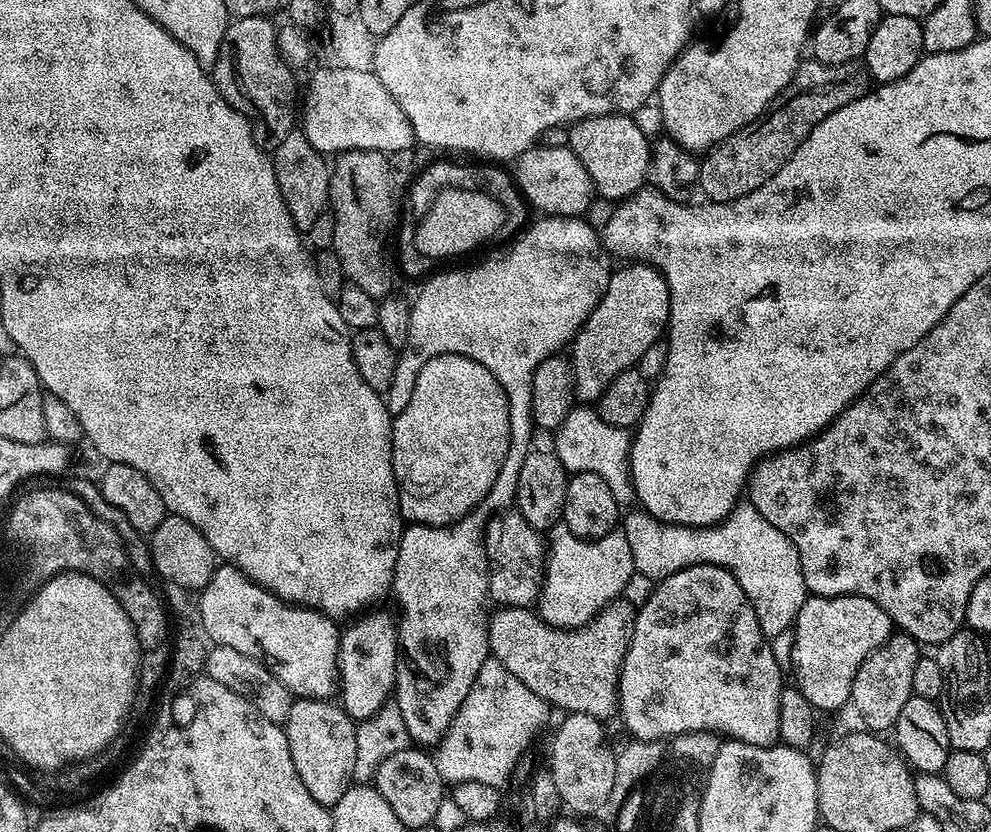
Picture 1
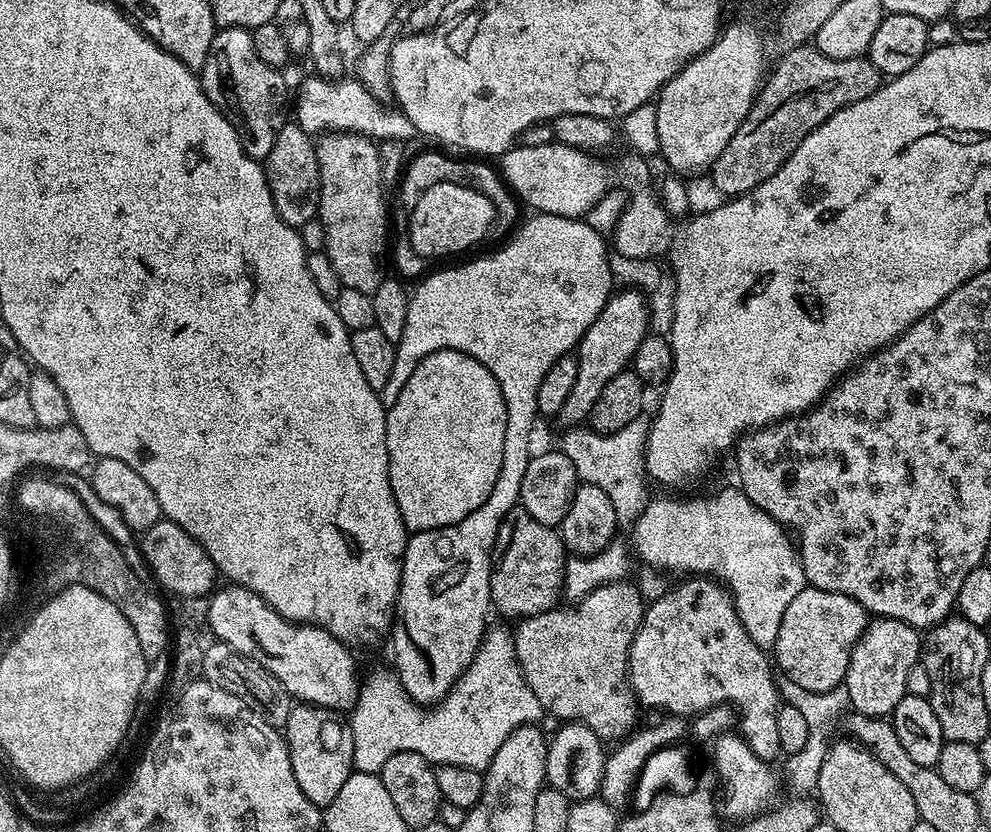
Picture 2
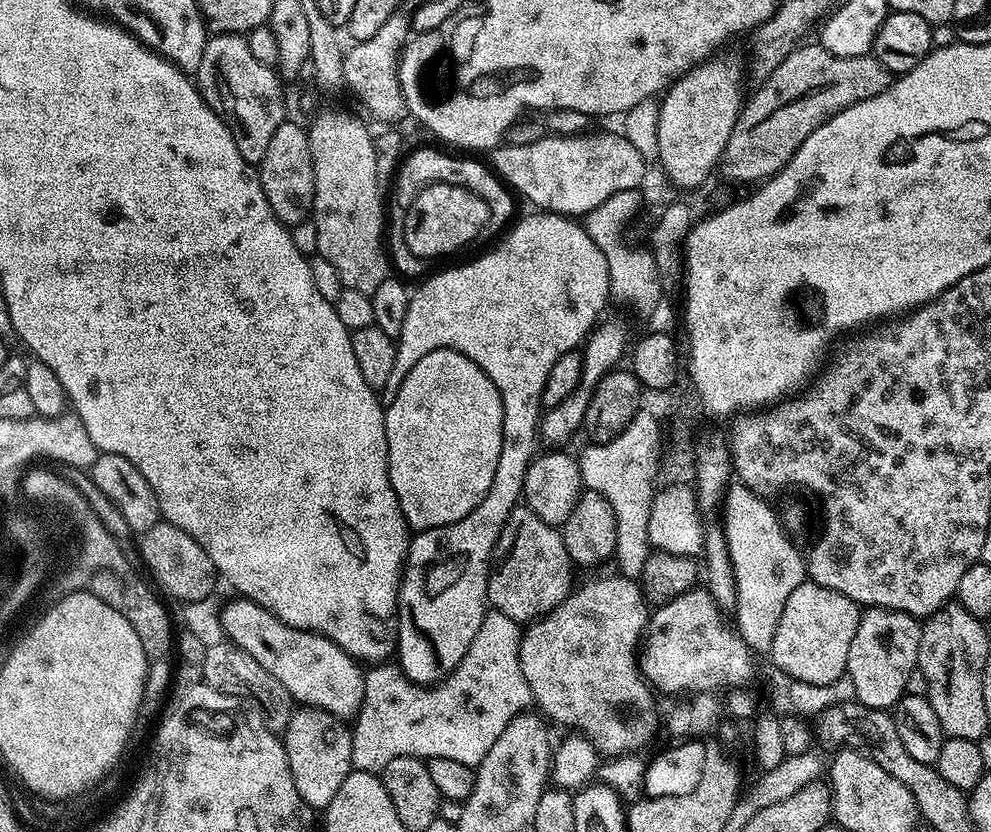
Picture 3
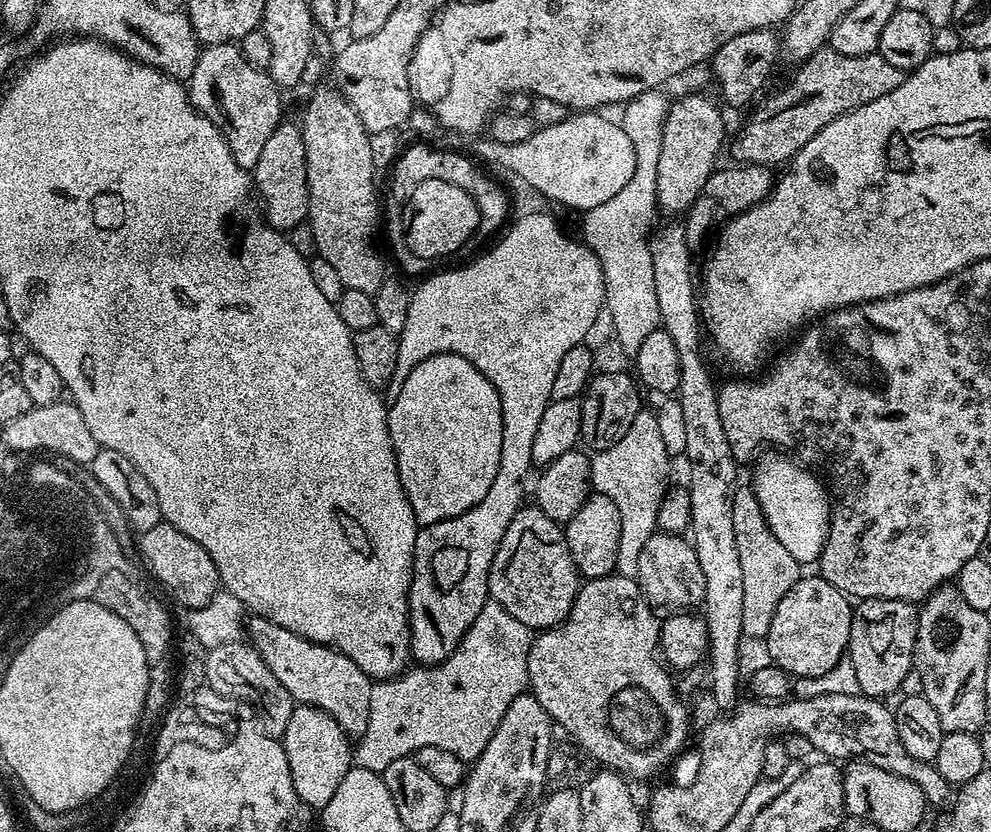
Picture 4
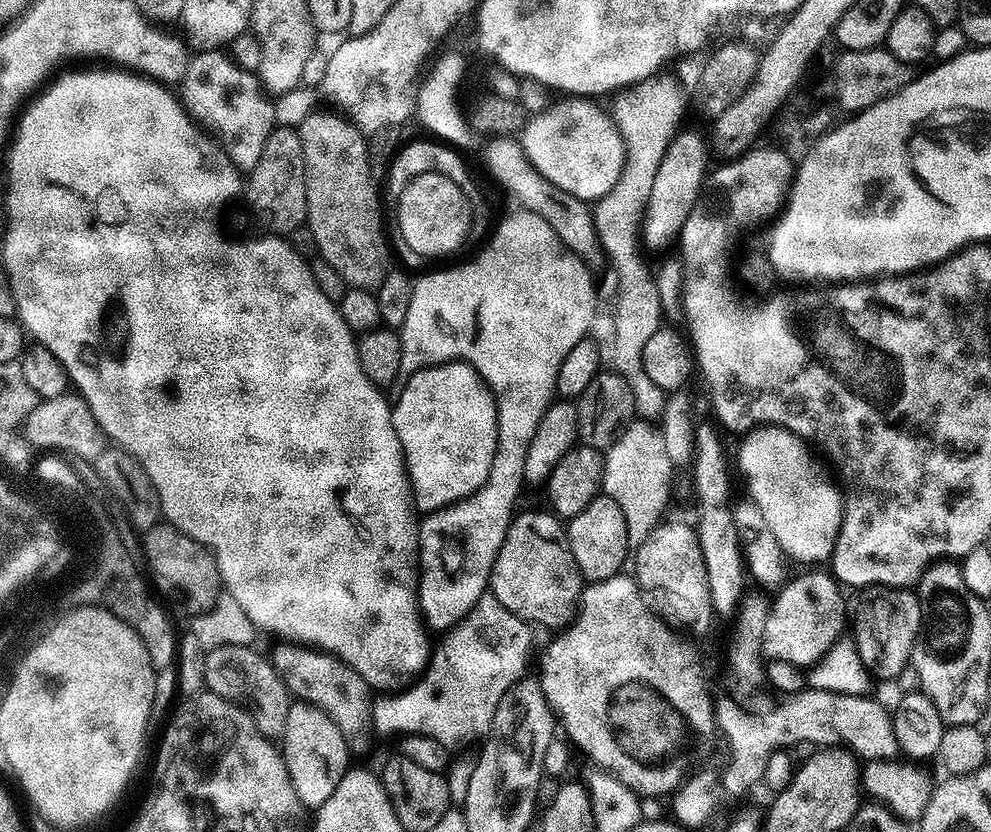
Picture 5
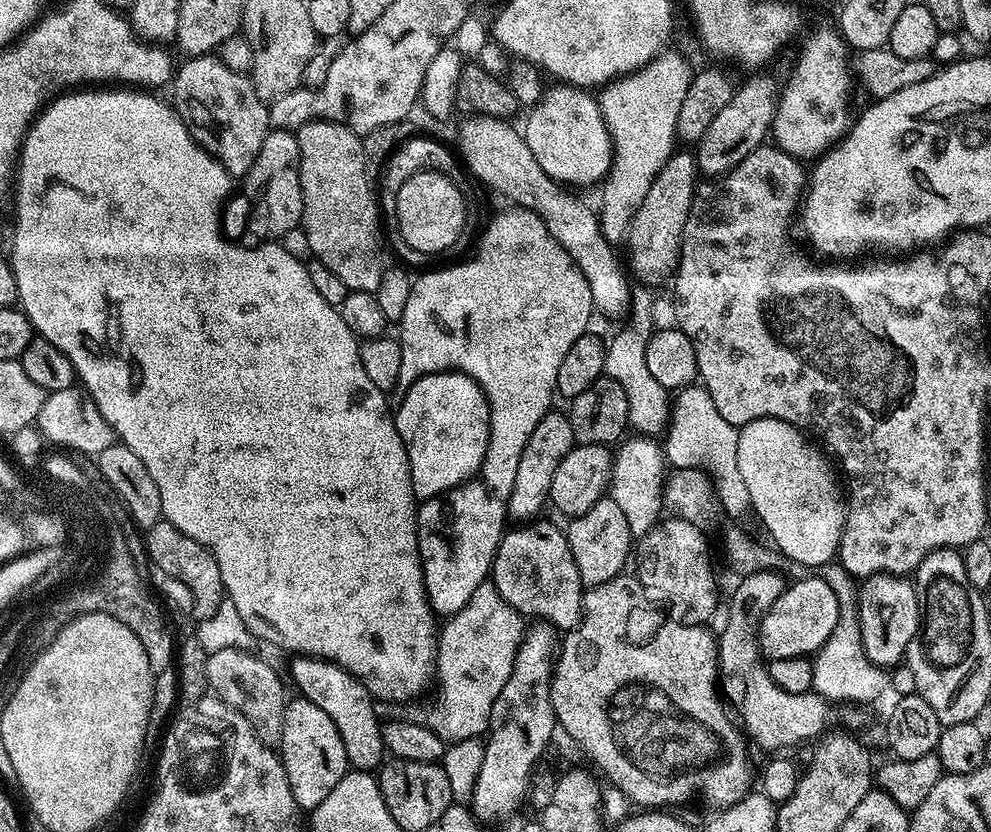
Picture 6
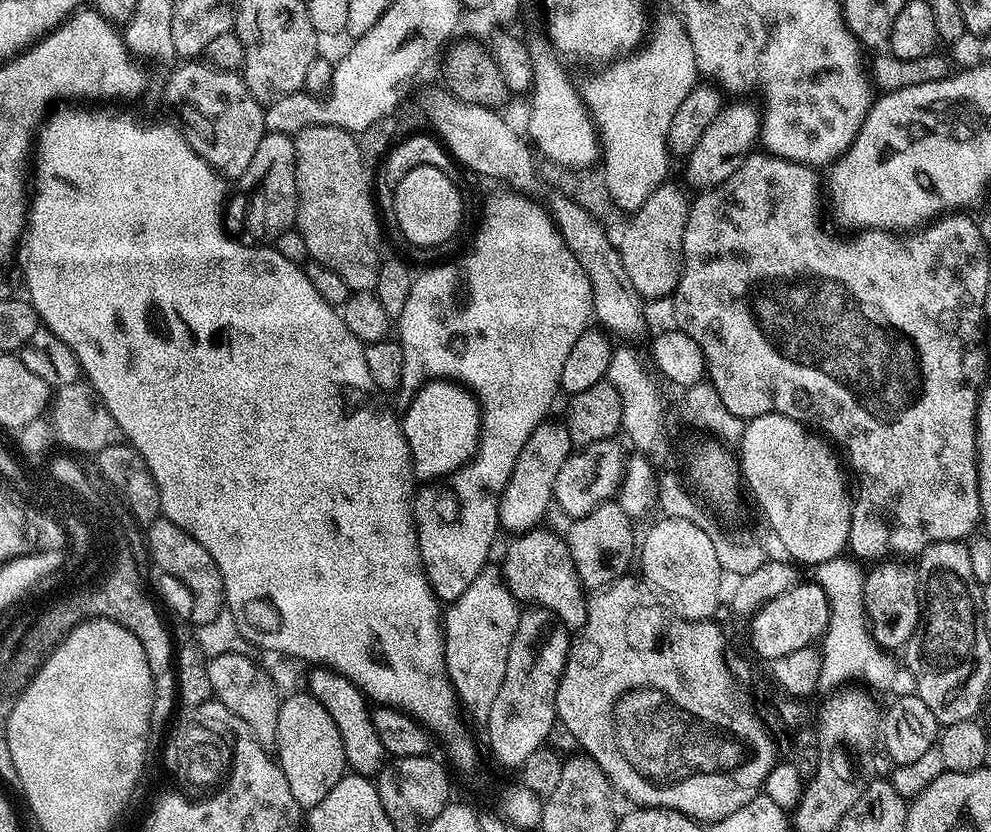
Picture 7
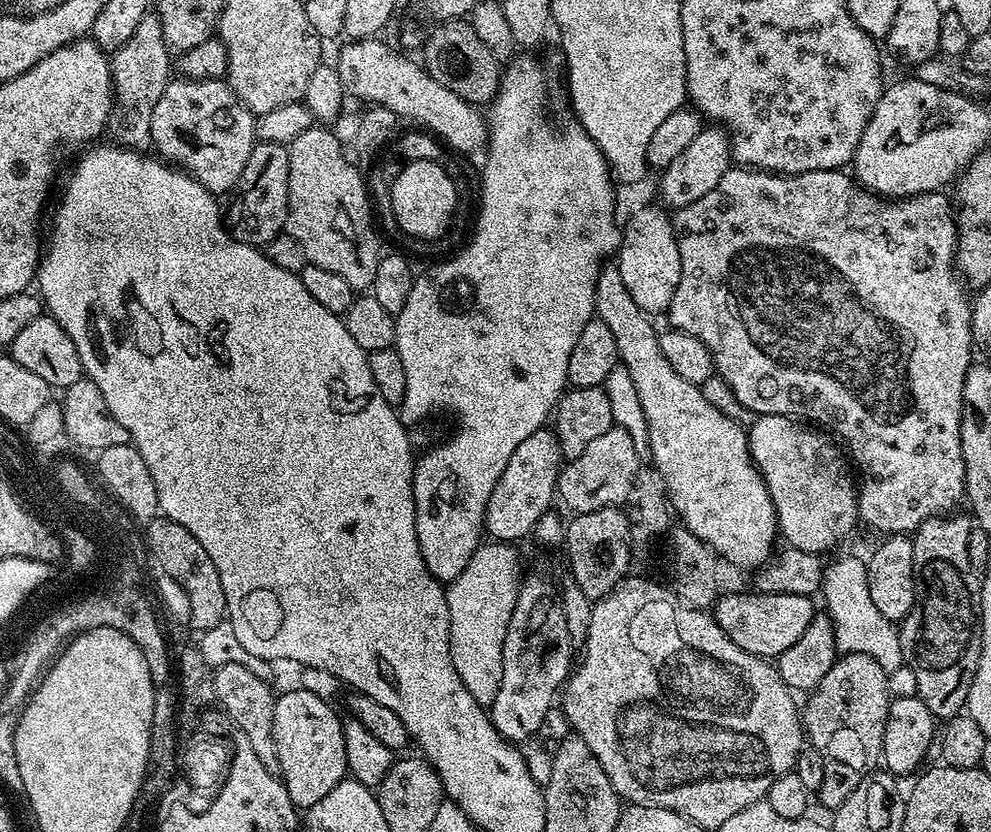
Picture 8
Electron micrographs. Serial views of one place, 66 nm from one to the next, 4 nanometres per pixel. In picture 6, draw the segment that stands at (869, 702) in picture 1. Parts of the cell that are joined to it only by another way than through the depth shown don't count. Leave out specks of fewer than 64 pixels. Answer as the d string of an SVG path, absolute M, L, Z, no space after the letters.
M878 572L875 576L863 577L859 585L859 610L861 638L869 660L876 665L896 666L905 659L908 643L916 639L920 630L920 603L916 597L916 585L900 574Z

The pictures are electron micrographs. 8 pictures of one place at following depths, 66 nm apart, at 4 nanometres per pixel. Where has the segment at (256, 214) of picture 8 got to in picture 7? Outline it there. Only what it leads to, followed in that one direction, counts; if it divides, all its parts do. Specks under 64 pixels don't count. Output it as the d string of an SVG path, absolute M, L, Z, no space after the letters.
M265 132L250 166L238 178L242 191L248 195L248 232L256 242L275 242L283 232L289 231L296 223L296 141L286 134Z

